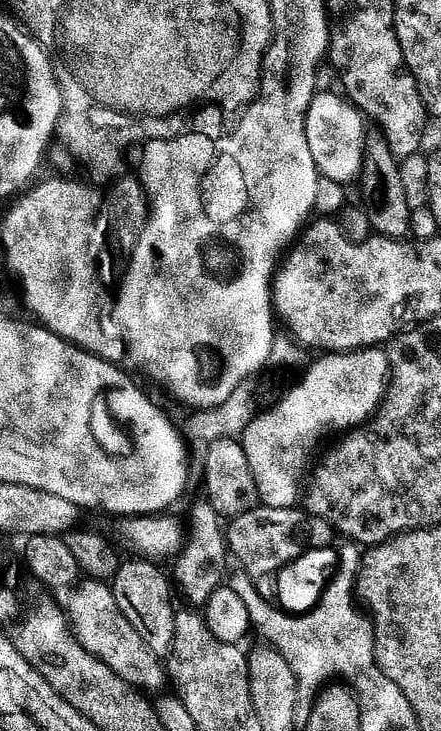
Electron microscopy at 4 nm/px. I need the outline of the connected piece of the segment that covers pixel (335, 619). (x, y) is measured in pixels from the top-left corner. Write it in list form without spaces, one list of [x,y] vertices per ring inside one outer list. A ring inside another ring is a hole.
[[[239,575],[233,578],[232,584],[230,580],[230,591],[245,603],[253,629],[260,632],[266,639],[263,641],[287,662],[301,687],[318,688],[334,678],[340,678],[345,685],[351,686],[357,701],[363,698],[364,692],[360,692],[360,684],[355,684],[356,676],[364,672],[364,664],[360,664],[360,660],[368,660],[372,668],[380,668],[380,664],[376,656],[375,629],[365,615],[363,617],[354,609],[354,596],[346,596],[343,600],[336,596],[331,600],[330,606],[328,601],[322,600],[305,615],[289,616],[272,602],[271,605],[247,575]],[[356,664],[360,664],[360,668],[356,668]]]

